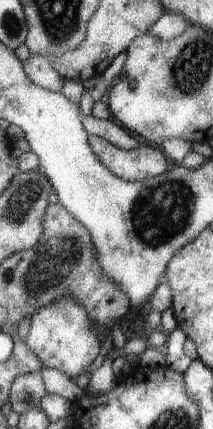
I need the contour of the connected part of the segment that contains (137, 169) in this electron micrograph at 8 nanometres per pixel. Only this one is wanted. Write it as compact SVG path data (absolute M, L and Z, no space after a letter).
M90 137L88 139L94 155L100 159L104 167L108 167L116 177L126 183L146 181L152 177L160 177L170 171L170 163L166 157L154 147L140 147L132 151L120 151L110 145L106 139Z

